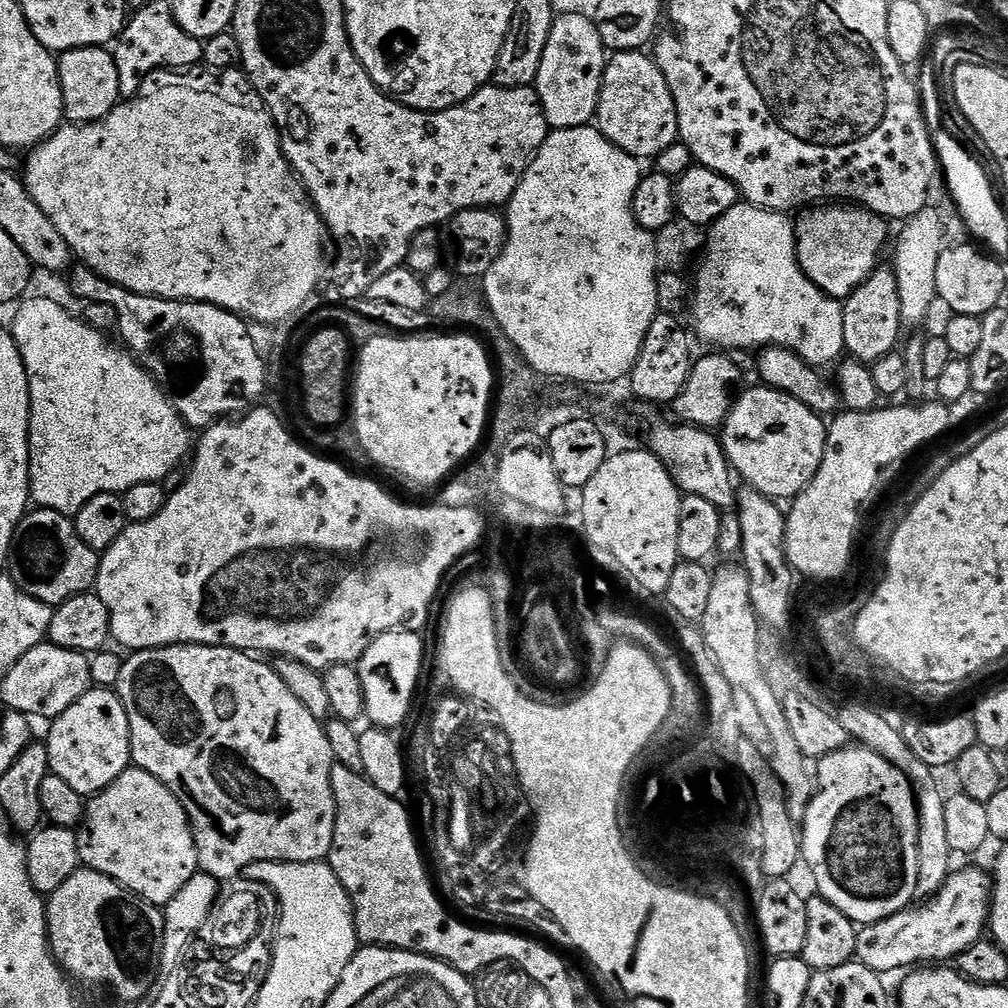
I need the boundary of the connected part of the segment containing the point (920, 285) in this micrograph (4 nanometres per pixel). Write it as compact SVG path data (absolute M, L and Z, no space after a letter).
M931 205L905 221L904 232L898 242L894 271L898 278L899 298L902 300L902 319L914 324L922 321L933 302L937 301L937 268L941 254L947 251L945 222L941 213Z

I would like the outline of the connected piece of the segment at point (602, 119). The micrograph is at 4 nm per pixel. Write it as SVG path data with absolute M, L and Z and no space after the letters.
M644 50L617 52L609 59L602 78L602 90L595 118L600 133L607 140L614 142L614 146L618 146L626 154L636 157L641 162L651 161L658 154L662 154L666 146L677 143L680 134L678 110L674 106L670 86L655 59L649 53L647 56L646 53L647 51Z

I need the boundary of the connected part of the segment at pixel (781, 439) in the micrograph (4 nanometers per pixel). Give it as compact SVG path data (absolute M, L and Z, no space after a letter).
M769 386L759 387L748 388L735 397L732 409L728 411L728 417L722 425L724 453L728 455L728 462L737 477L743 483L745 480L744 484L749 489L756 489L772 501L788 502L799 496L801 490L812 483L814 474L818 474L828 441L828 424L821 413L803 404L791 393Z

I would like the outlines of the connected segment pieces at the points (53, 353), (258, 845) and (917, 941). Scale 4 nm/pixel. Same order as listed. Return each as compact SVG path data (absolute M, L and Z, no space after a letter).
M36 296L33 300L25 299L23 303L19 305L20 309L16 312L16 317L13 318L12 324L10 323L10 331L12 337L16 339L16 345L18 346L18 350L20 351L20 360L24 364L24 372L28 376L28 385L30 386L30 500L36 508L49 508L50 510L54 510L55 512L61 512L64 516L75 517L77 512L82 510L82 506L86 506L86 502L90 502L90 498L94 498L98 494L106 494L107 492L118 492L118 493L126 493L129 492L134 486L138 486L142 482L154 482L155 484L163 482L169 474L174 471L177 471L181 467L179 465L190 452L190 444L188 448L188 435L190 435L190 429L187 424L184 423L184 419L181 418L179 412L177 412L175 406L173 406L171 399L165 391L163 387L158 383L155 377L152 376L152 373L148 371L147 368L144 367L143 364L140 363L137 357L133 356L131 352L125 350L119 343L111 344L110 341L107 340L105 333L100 331L97 328L93 328L92 325L86 321L86 319L75 316L72 312L67 312L66 309L63 308L62 305L59 304L56 300L51 300L48 296Z
M171 644L165 648L142 648L133 651L127 657L122 666L122 674L118 678L114 689L120 701L124 704L124 709L128 715L130 722L130 746L132 747L132 764L137 768L146 770L150 774L154 774L162 781L166 781L170 791L176 795L182 802L182 806L186 810L189 820L192 822L192 833L194 834L194 842L196 843L196 853L198 854L198 862L200 863L199 871L206 872L210 876L216 877L217 881L232 880L240 871L251 869L252 865L261 862L324 862L328 859L328 851L332 848L334 842L334 830L336 829L336 803L334 802L334 790L332 789L332 765L334 757L332 757L332 740L324 733L321 717L310 714L310 710L302 704L294 694L294 690L290 690L288 683L282 679L279 671L275 667L272 668L268 664L263 664L263 659L257 658L255 655L247 652L240 652L237 648L219 648L218 646L210 646L209 644Z
M974 866L953 871L942 890L920 903L922 905L910 906L888 919L861 927L856 947L859 963L887 974L898 968L946 962L948 958L959 957L985 933L991 915L993 883L989 873L987 875Z

